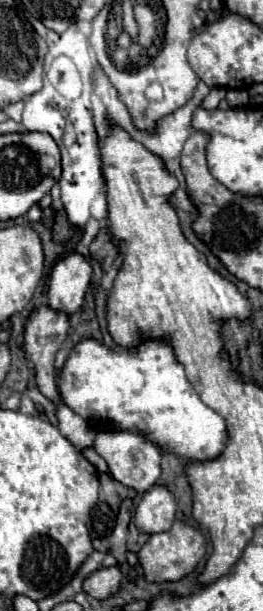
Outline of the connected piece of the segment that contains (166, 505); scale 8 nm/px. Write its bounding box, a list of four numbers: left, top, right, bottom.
[135,486,175,534]

